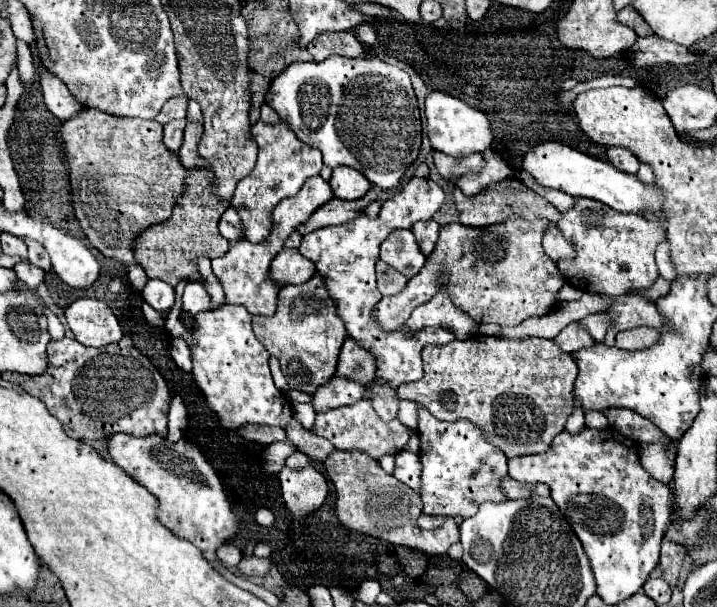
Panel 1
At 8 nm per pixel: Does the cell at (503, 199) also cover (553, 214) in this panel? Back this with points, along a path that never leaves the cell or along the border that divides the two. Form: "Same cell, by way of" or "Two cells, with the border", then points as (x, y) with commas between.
Same cell, by way of (528, 202)

